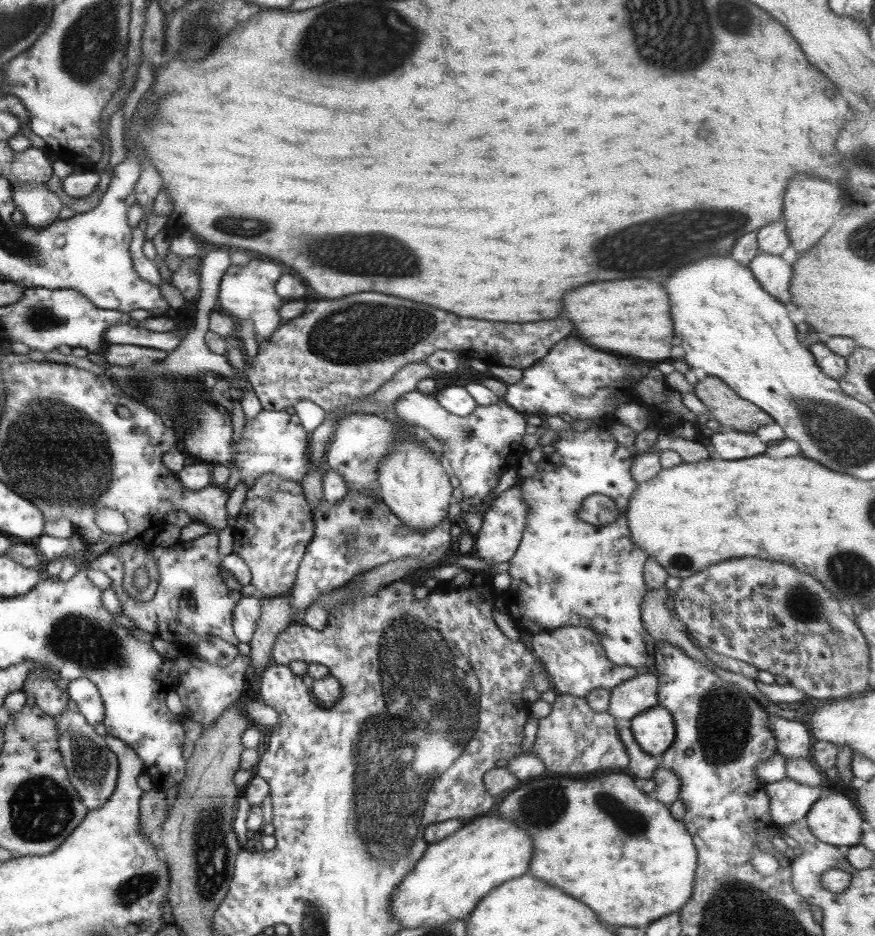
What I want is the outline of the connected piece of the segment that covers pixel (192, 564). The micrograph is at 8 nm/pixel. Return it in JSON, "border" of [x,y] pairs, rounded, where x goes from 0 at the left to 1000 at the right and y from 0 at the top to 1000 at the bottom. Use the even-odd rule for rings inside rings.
{"border":[[[235,569],[219,577],[202,577],[191,587],[173,584],[171,590],[179,604],[182,623],[174,639],[168,643],[154,642],[143,634],[138,627],[141,603],[129,592],[115,592],[98,603],[101,608],[118,610],[125,619],[125,628],[134,636],[138,644],[138,655],[154,666],[157,672],[174,677],[175,682],[189,682],[195,677],[199,688],[221,688],[234,678],[243,678],[257,686],[270,690],[273,686],[269,682],[264,670],[264,660],[269,644],[275,639],[273,631],[264,631],[253,621],[250,609],[255,596],[248,592],[248,572]]]}

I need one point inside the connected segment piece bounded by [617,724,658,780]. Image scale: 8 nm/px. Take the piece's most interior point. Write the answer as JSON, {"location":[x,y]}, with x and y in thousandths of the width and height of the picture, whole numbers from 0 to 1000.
{"location":[733,817]}

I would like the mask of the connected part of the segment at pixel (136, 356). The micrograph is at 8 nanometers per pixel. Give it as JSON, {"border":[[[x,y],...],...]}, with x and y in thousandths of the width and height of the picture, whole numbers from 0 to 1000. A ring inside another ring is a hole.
{"border":[[[121,368],[118,375],[121,393],[127,390],[150,391],[152,387],[162,387],[168,384],[185,386],[192,377],[187,374],[161,372],[150,368]]]}

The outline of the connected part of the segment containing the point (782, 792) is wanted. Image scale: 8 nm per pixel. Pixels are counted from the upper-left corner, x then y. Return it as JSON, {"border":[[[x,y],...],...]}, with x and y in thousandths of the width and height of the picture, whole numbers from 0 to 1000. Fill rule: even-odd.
{"border":[[[902,831],[874,839],[879,851],[879,873],[887,884],[915,876],[925,868],[927,859],[939,850],[944,843],[911,838]]]}

